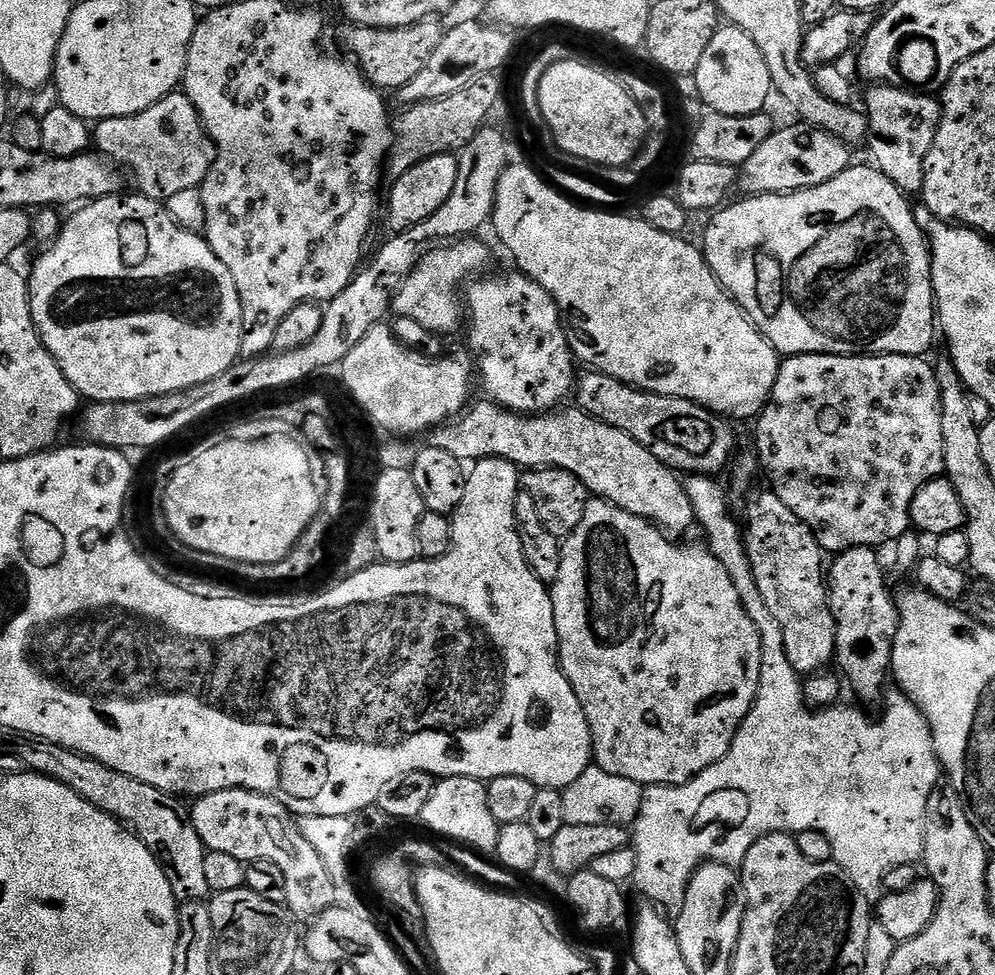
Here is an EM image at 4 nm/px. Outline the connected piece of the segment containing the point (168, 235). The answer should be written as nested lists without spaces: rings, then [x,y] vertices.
[[[104,196],[77,207],[72,217],[63,221],[55,239],[36,260],[32,268],[32,276],[27,277],[28,301],[34,318],[34,326],[50,354],[58,362],[62,374],[76,387],[76,391],[88,402],[130,402],[145,400],[155,396],[165,396],[175,392],[185,392],[199,384],[210,382],[210,378],[218,378],[218,374],[226,374],[230,366],[241,359],[240,347],[244,337],[242,322],[242,302],[238,298],[238,286],[234,286],[234,278],[230,278],[230,270],[222,266],[218,254],[208,245],[201,233],[182,230],[174,218],[170,218],[167,207],[159,200],[151,200],[148,196]]]

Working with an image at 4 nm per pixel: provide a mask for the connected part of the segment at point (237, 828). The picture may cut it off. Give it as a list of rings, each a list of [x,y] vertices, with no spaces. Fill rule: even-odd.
[[[227,788],[208,792],[193,804],[196,805],[191,805],[190,811],[194,830],[198,830],[198,838],[202,838],[207,851],[230,854],[241,860],[245,866],[254,862],[274,862],[274,866],[282,869],[282,875],[286,878],[286,907],[297,921],[311,922],[337,903],[338,890],[330,879],[330,870],[326,870],[326,862],[322,862],[318,850],[314,850],[314,846],[310,846],[310,841],[302,835],[296,813],[282,802],[278,802],[273,796],[258,794],[254,790]]]

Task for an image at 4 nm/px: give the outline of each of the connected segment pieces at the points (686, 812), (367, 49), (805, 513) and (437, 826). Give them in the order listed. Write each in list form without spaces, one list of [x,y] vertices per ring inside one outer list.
[[[688,474],[683,477],[684,489],[690,498],[690,506],[694,506],[697,525],[699,525],[701,529],[704,527],[705,538],[703,537],[703,539],[706,541],[706,546],[716,555],[718,562],[722,562],[722,566],[726,566],[726,572],[730,574],[730,578],[738,590],[738,598],[742,602],[746,614],[750,614],[750,622],[754,622],[754,626],[758,626],[758,634],[762,642],[762,670],[760,671],[760,681],[758,682],[758,694],[756,695],[755,702],[752,703],[750,714],[746,714],[746,718],[742,722],[738,734],[734,734],[734,742],[730,746],[730,750],[726,750],[724,757],[718,762],[714,762],[714,766],[702,770],[702,774],[698,774],[690,782],[686,782],[685,784],[652,786],[647,789],[648,801],[644,804],[644,821],[637,826],[636,832],[634,828],[634,847],[636,849],[636,875],[634,877],[634,885],[636,884],[637,890],[644,895],[643,899],[645,901],[651,902],[664,910],[669,910],[668,908],[679,910],[684,904],[684,895],[688,889],[688,883],[691,882],[692,876],[703,864],[711,862],[714,864],[725,864],[727,868],[736,868],[746,858],[746,854],[750,854],[750,846],[754,846],[754,842],[758,842],[758,838],[769,836],[771,832],[795,834],[802,830],[814,830],[816,828],[822,834],[826,834],[826,838],[830,838],[833,861],[839,864],[840,869],[852,879],[858,891],[860,891],[863,896],[869,898],[875,897],[878,889],[884,883],[886,870],[894,870],[894,866],[916,864],[924,855],[924,819],[926,818],[926,806],[928,805],[930,794],[936,791],[942,780],[940,759],[936,757],[936,751],[934,750],[932,727],[929,726],[926,717],[920,713],[920,707],[918,707],[909,696],[905,696],[904,693],[899,690],[893,690],[893,692],[889,691],[887,693],[886,699],[883,701],[883,704],[885,703],[884,713],[881,714],[880,720],[867,720],[867,718],[859,712],[859,710],[861,711],[859,707],[856,707],[856,709],[829,706],[827,708],[817,708],[813,710],[809,705],[805,704],[804,685],[802,683],[801,673],[796,672],[794,666],[790,666],[790,658],[786,658],[786,646],[782,638],[782,630],[778,626],[778,622],[774,622],[774,614],[770,614],[770,610],[766,610],[766,602],[762,602],[762,594],[758,594],[758,582],[754,582],[754,570],[750,566],[750,560],[744,549],[744,536],[741,525],[737,520],[735,522],[728,514],[729,493],[726,491],[726,488],[726,493],[724,493],[723,486],[716,480],[719,479],[717,479],[715,475],[700,476],[697,474]]]
[[[427,16],[417,24],[401,28],[362,28],[348,26],[344,32],[344,44],[353,52],[351,55],[358,61],[360,70],[369,84],[381,90],[398,90],[422,71],[422,66],[430,62],[438,42],[442,42],[446,31],[440,16]]]
[[[802,354],[801,356],[790,356],[781,359],[780,369],[778,370],[778,378],[774,382],[774,390],[768,399],[768,405],[761,410],[756,424],[756,445],[754,451],[758,457],[759,467],[768,475],[771,491],[778,494],[778,498],[782,498],[782,502],[786,502],[786,506],[790,506],[790,510],[794,510],[794,514],[798,514],[798,518],[802,518],[802,522],[806,526],[810,526],[810,530],[814,534],[814,538],[818,538],[820,547],[828,554],[839,554],[850,550],[851,548],[874,548],[883,549],[883,544],[888,546],[895,545],[904,534],[912,528],[912,519],[910,518],[910,506],[914,502],[914,494],[918,494],[918,490],[922,490],[922,486],[926,486],[926,482],[938,480],[944,476],[944,455],[942,454],[942,394],[938,386],[938,378],[936,377],[935,367],[931,363],[927,364],[927,359],[919,356],[827,356],[826,354]]]
[[[446,776],[437,779],[432,786],[432,793],[422,806],[418,820],[432,832],[440,836],[449,836],[460,844],[469,844],[480,852],[495,853],[498,846],[500,825],[496,823],[494,814],[490,814],[490,802],[486,799],[488,785],[483,780],[466,778],[465,776]]]

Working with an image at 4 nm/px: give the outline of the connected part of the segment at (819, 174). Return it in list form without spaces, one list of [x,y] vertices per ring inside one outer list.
[[[795,122],[789,128],[777,127],[746,158],[738,172],[738,188],[748,196],[782,196],[785,192],[800,192],[803,188],[822,186],[830,178],[838,178],[853,163],[849,145],[826,130],[803,122]]]

